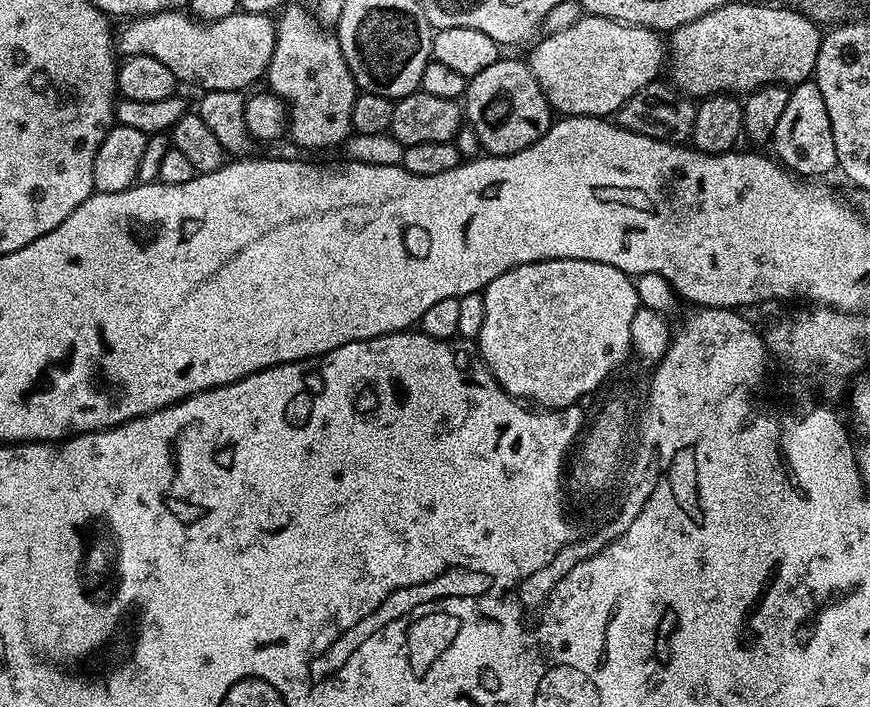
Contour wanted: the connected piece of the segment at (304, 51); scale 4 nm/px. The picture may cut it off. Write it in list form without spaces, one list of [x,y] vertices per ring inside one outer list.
[[[291,6],[285,7],[283,11],[279,13],[276,20],[276,45],[274,46],[274,54],[272,55],[272,61],[268,64],[268,70],[266,73],[266,81],[268,80],[267,87],[271,90],[275,96],[280,97],[284,101],[288,109],[288,127],[286,129],[287,135],[293,136],[296,139],[296,144],[300,148],[332,148],[335,144],[343,145],[347,141],[348,137],[353,135],[352,130],[352,111],[354,110],[354,102],[358,95],[358,89],[356,87],[356,80],[350,74],[350,70],[346,66],[346,58],[342,54],[340,49],[340,43],[336,40],[335,35],[316,20],[315,15],[311,11],[308,12],[304,8],[291,8]]]

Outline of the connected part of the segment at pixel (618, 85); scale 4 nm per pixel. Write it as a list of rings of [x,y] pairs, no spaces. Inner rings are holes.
[[[584,14],[581,15],[578,22],[574,22],[574,26],[562,30],[562,34],[544,36],[531,49],[533,52],[530,67],[549,105],[557,113],[564,116],[608,118],[619,112],[620,107],[630,97],[638,94],[638,90],[642,90],[659,77],[656,75],[659,74],[660,67],[663,64],[665,67],[666,64],[666,44],[665,41],[663,44],[660,40],[663,39],[648,28],[635,28],[629,24],[619,24],[610,18],[598,18]]]

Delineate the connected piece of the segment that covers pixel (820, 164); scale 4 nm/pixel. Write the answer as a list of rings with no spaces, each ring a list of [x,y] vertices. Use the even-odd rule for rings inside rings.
[[[815,82],[797,84],[789,91],[786,110],[778,118],[770,144],[776,147],[775,159],[801,178],[824,178],[827,172],[837,171],[834,130],[830,126],[830,114],[826,114],[826,102],[822,102],[822,90],[818,90]]]

